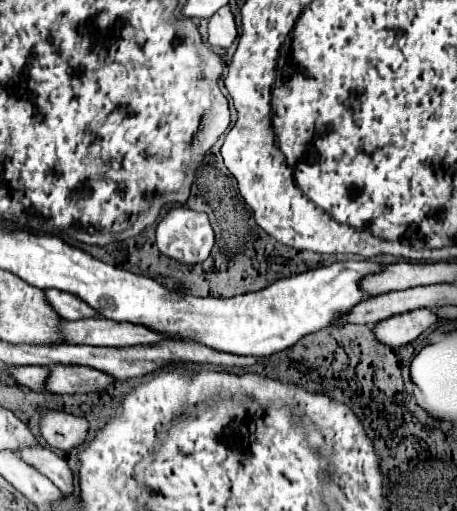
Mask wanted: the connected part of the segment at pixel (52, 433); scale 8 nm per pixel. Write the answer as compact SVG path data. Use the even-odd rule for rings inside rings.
M48 410L42 416L40 432L50 448L72 450L84 444L88 434L88 420L80 416L72 416L58 410Z

